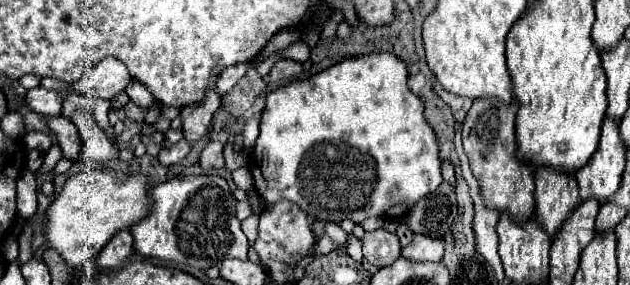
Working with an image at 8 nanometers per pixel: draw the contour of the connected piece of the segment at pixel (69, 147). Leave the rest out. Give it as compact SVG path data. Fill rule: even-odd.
M47 115L43 119L45 119L45 125L49 127L49 131L59 141L63 155L71 161L79 161L79 149L83 149L83 139L79 137L77 125L63 115Z

